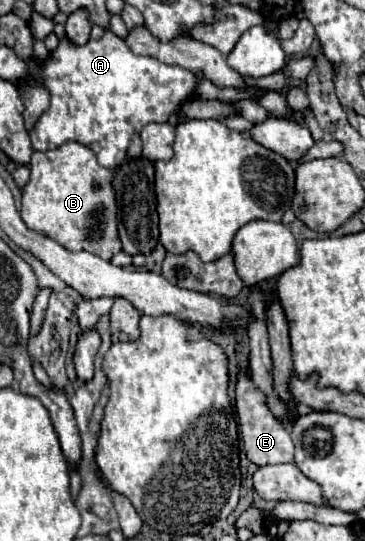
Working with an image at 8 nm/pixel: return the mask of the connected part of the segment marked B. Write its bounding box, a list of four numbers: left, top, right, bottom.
[23,142,121,260]

